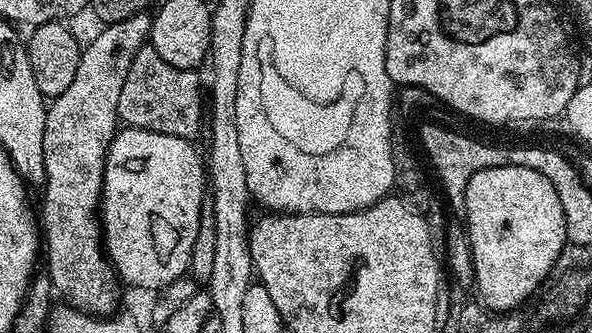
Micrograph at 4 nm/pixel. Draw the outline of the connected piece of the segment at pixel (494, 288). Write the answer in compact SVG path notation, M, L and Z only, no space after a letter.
M528 167L481 169L481 173L473 173L473 177L469 177L461 207L466 212L465 233L466 242L472 249L474 286L481 291L484 304L496 313L511 313L522 308L527 303L526 299L546 281L547 274L556 270L558 255L567 243L565 213L561 209L557 189L553 189L551 182L541 177L541 173Z

